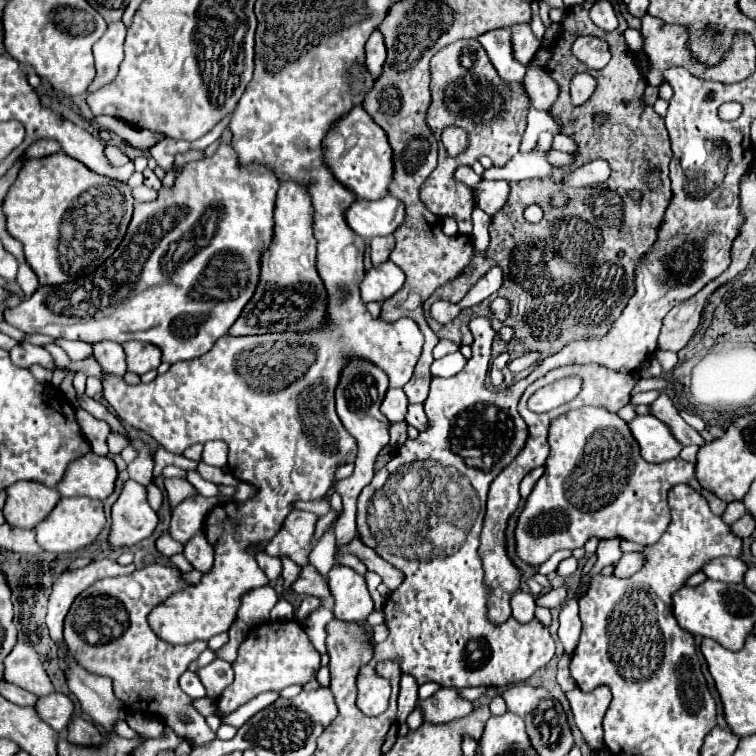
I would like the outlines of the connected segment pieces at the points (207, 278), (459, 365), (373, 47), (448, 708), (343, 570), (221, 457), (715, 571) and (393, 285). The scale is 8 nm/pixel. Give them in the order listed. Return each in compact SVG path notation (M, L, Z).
M220 146L212 158L204 158L204 160L196 160L184 166L182 174L176 178L174 188L160 188L158 198L154 202L146 202L146 204L134 204L134 216L132 222L128 226L128 232L124 236L124 240L120 242L118 250L106 260L102 262L96 272L88 274L86 278L78 278L74 282L62 284L62 286L42 286L34 292L32 298L22 300L16 308L6 310L4 312L4 320L12 326L16 326L18 330L22 330L24 334L46 334L52 338L66 338L66 340L84 340L88 344L96 344L100 340L114 340L118 344L124 344L124 340L144 340L150 342L154 346L158 346L162 350L162 362L168 364L176 364L180 360L194 360L202 354L206 354L220 336L224 336L228 332L228 328L236 322L238 314L242 312L242 308L246 306L246 302L252 298L254 294L254 286L258 282L258 254L262 252L262 248L266 248L270 244L272 238L272 212L274 212L274 198L278 192L278 180L274 180L274 174L270 174L268 170L264 170L262 166L240 166L238 164L238 156L232 150L232 146Z
M460 352L446 354L444 358L432 362L432 376L450 378L450 376L458 374L458 370L462 370L464 366L466 366L466 358L464 358Z
M374 30L366 42L366 68L374 78L378 78L384 58L386 58L386 46L384 46L382 34Z
M440 688L434 696L426 700L418 700L418 708L422 710L424 722L444 724L458 720L472 712L472 702L458 698L456 688Z
M334 564L328 572L328 586L334 596L334 616L346 622L366 620L374 610L374 602L366 588L364 576L350 566Z
M220 440L206 442L204 452L202 452L202 462L222 468L222 466L226 466L226 454L228 454L228 446L224 442L220 442Z
M722 556L722 558L712 558L702 566L702 572L712 578L712 580L720 580L720 582L742 582L742 576L746 572L746 564L738 558L732 556Z
M388 260L380 266L372 266L360 284L362 300L364 302L384 302L394 292L398 292L402 284L404 284L404 272L394 262Z

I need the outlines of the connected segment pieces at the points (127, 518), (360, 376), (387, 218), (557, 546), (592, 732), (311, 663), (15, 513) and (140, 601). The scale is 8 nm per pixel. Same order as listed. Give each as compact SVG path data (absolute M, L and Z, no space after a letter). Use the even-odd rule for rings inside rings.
M128 480L122 494L112 506L112 526L108 544L116 548L134 546L148 538L158 524L156 512L146 502L146 488L134 480Z
M352 362L342 372L342 378L340 378L340 384L338 384L338 390L336 390L336 412L338 412L338 418L342 420L344 428L348 430L348 434L356 438L358 458L354 462L352 475L336 482L336 486L334 486L334 492L342 496L342 504L344 504L344 514L336 522L336 546L346 546L346 544L350 544L350 540L356 538L356 534L358 534L356 532L356 500L358 500L358 494L362 492L364 486L370 484L375 474L374 460L376 460L378 452L388 444L390 422L380 412L380 404L382 404L386 392L388 392L386 374L382 370L378 370L376 366L368 364L368 362Z
M394 196L380 200L354 200L346 210L346 224L362 238L388 236L404 220L404 206Z
M596 406L570 410L568 414L562 414L550 422L548 444L550 454L546 460L546 472L526 498L524 510L520 512L514 530L516 556L530 566L544 564L558 550L582 548L590 536L632 540L640 546L650 546L658 542L670 524L670 508L666 500L668 490L680 482L696 488L702 496L706 496L714 514L722 516L722 512L726 510L726 502L722 502L718 496L700 486L694 474L694 464L684 462L682 458L672 458L662 464L648 464L640 456L634 438L630 438L626 422L620 420L614 412Z
M600 686L592 692L582 692L580 688L574 688L574 692L566 694L572 714L574 714L574 722L580 728L586 744L594 750L598 750L598 746L604 746L602 742L602 718L604 712L612 700L612 694L606 686Z
M266 622L258 628L254 628L248 638L238 648L238 658L232 664L234 668L234 682L222 692L218 700L220 718L228 716L230 712L238 710L248 700L256 698L262 692L280 692L286 686L292 684L306 684L316 678L316 672L320 670L320 654L312 646L308 634L304 628L294 622Z
M16 482L6 490L8 498L2 514L8 524L32 530L60 500L56 488L48 488L42 482Z
M160 564L146 566L130 576L98 580L74 600L64 620L64 640L70 654L84 670L112 680L114 694L126 710L158 716L176 732L176 736L187 739L192 748L198 748L214 742L216 734L208 728L206 718L192 706L192 698L180 690L178 678L208 646L206 642L192 642L184 646L162 642L148 624L148 614L156 606L188 586L190 582L182 578L178 568ZM182 714L190 716L192 722L182 722Z

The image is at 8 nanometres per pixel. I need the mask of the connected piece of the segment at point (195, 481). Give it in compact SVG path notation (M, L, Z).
M187 471L186 479L198 490L201 495L205 497L219 495L217 485L204 480L197 471Z

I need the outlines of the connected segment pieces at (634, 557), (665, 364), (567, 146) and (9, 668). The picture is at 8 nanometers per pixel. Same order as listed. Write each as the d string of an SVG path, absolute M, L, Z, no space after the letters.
M624 554L614 566L614 576L618 578L628 578L636 574L642 568L642 556L640 554Z
M658 350L655 353L655 356L656 358L658 358L658 361L660 362L663 371L666 373L671 372L677 365L678 362L677 353Z
M564 134L554 136L554 148L556 150L562 150L562 152L568 152L568 154L574 154L576 152L576 144L572 142L572 138L568 138Z
M18 644L10 656L4 660L4 680L12 682L16 686L22 686L24 690L46 696L54 692L54 686L38 658L38 654L24 644Z

